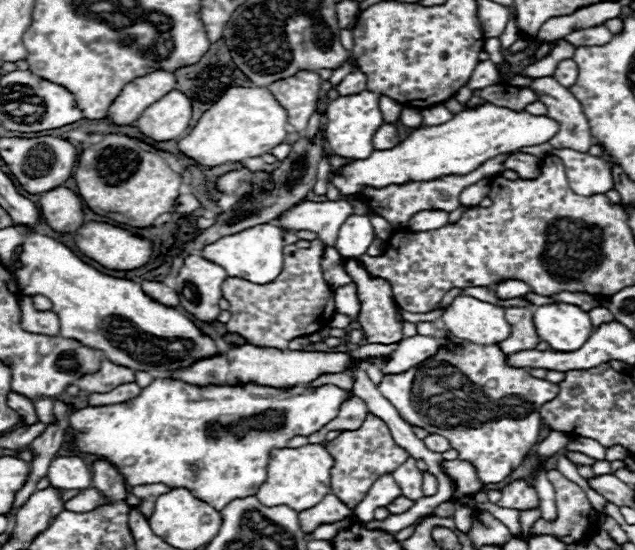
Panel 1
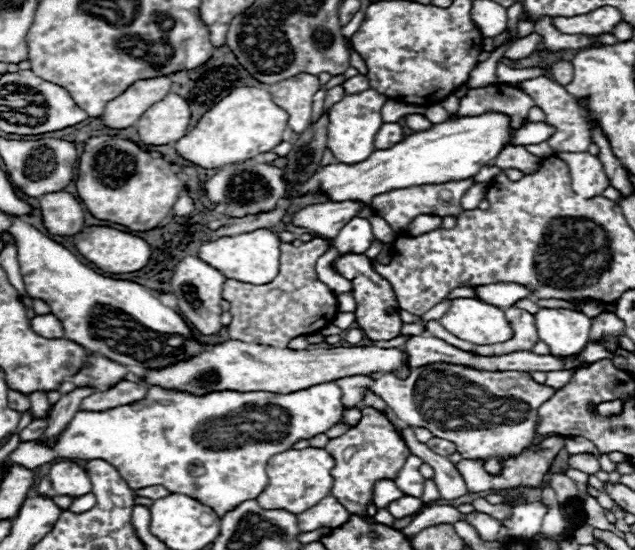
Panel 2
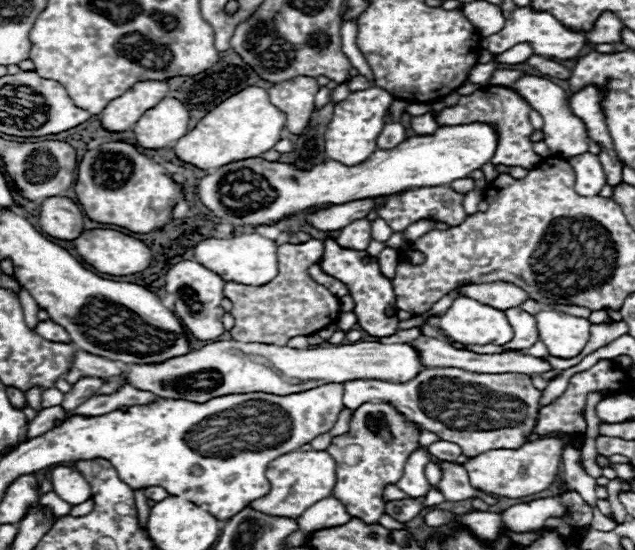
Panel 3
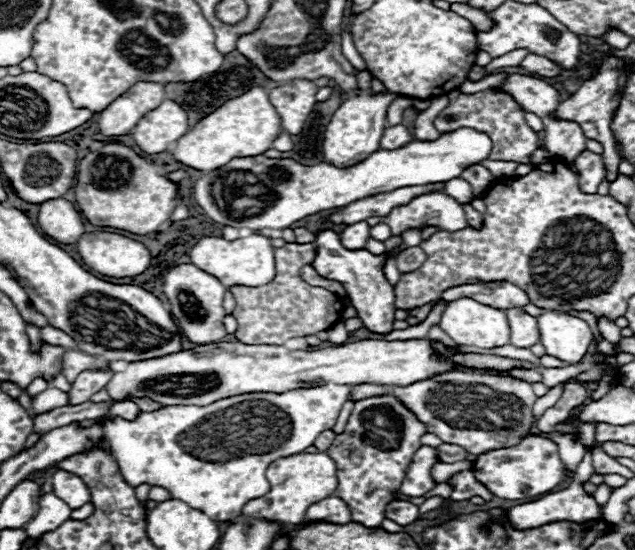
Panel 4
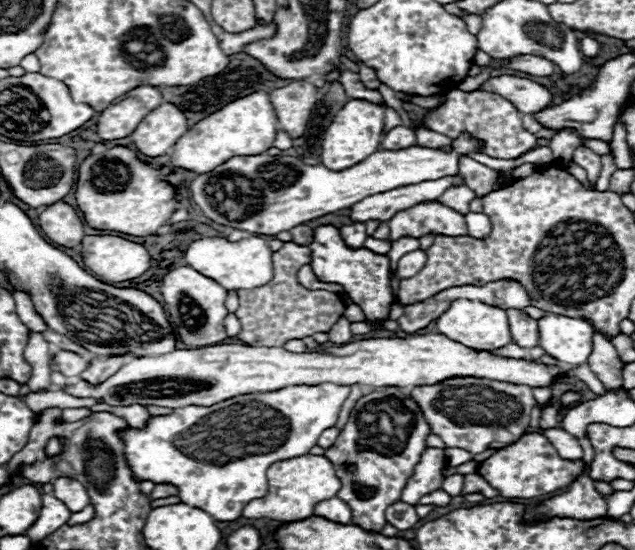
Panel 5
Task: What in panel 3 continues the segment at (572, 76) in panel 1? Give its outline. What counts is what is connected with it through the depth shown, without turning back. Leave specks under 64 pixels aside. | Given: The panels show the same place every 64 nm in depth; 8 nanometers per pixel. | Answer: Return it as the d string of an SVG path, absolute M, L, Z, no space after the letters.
M532 54L526 60L526 64L532 66L534 70L538 70L544 76L552 76L552 78L560 78L560 80L568 80L570 78L570 72L568 72L568 68L564 64L548 60L548 58L542 58L542 56L536 56L536 54Z

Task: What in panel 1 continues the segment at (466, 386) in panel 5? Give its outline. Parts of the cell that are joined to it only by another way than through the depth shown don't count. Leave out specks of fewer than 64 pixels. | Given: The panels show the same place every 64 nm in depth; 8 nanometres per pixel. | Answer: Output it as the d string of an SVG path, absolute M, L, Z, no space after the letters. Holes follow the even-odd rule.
M450 340L446 346L450 350L442 350L440 356L432 356L402 374L386 374L378 384L378 390L398 410L402 420L412 426L420 426L430 434L444 436L462 460L468 460L478 468L478 474L486 484L500 482L512 472L512 468L522 464L530 448L538 442L542 428L538 408L552 400L560 388L558 384L530 376L524 368L506 366L506 354L502 354L496 344L482 348L478 344L464 342L462 348L456 348ZM330 374L330 376L320 376L320 378L314 380L314 384L310 384L310 386L322 386L322 384L336 384L338 388L352 390L354 378L348 376L348 374Z

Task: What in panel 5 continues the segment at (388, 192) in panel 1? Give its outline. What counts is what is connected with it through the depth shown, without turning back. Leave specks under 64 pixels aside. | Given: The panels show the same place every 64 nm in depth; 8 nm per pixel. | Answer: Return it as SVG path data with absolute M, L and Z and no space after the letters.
M438 202L416 204L414 208L402 210L388 220L390 240L396 242L404 236L422 238L426 234L434 236L466 236L464 216Z

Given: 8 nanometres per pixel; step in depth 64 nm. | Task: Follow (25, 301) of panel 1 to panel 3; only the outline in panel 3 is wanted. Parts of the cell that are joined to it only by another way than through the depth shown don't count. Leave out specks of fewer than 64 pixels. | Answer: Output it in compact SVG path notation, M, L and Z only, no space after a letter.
M52 320L38 322L38 326L36 326L36 334L42 336L42 338L46 338L46 340L52 340L52 342L66 342L66 344L72 342L70 336L68 336L68 332L62 330L62 326L54 324Z

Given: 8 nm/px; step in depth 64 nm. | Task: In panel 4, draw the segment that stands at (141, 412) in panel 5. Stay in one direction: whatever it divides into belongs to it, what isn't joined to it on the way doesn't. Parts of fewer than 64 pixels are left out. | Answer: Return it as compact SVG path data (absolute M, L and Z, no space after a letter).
M117 402L108 408L110 416L120 416L124 420L136 420L140 408L134 402Z

